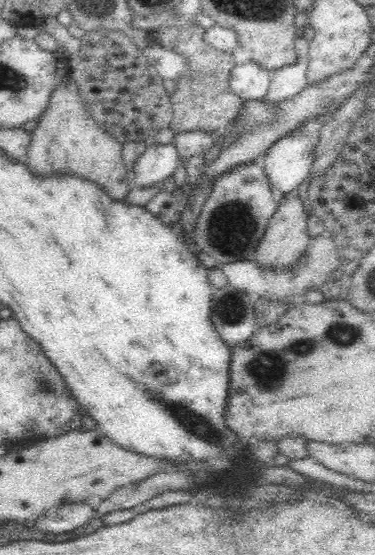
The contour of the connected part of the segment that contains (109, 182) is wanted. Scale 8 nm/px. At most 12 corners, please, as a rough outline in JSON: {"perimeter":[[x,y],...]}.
{"perimeter":[[61,80],[26,155],[33,174],[73,174],[113,200],[132,189],[121,142]]}

